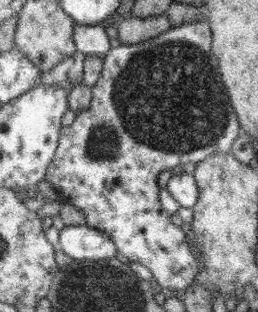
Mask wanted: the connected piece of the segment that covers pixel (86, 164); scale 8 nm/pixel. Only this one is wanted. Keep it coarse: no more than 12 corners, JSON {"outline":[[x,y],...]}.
{"outline":[[206,20],[111,48],[44,179],[162,288],[163,170],[242,130]]}

